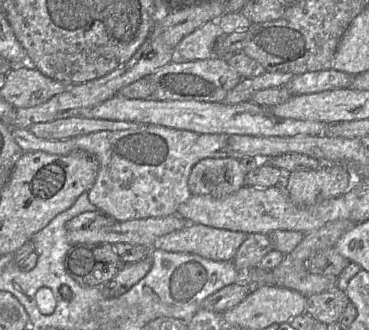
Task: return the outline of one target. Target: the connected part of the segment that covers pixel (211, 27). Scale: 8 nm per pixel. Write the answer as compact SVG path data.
M210 21L186 35L175 49L185 61L205 60L215 55L218 39L223 35L215 21Z

